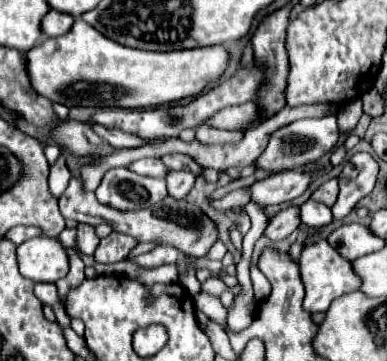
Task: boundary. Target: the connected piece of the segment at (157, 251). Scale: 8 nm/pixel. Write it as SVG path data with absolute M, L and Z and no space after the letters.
M157 246L152 251L139 255L132 261L145 268L156 268L163 264L176 263L181 253L172 246Z

